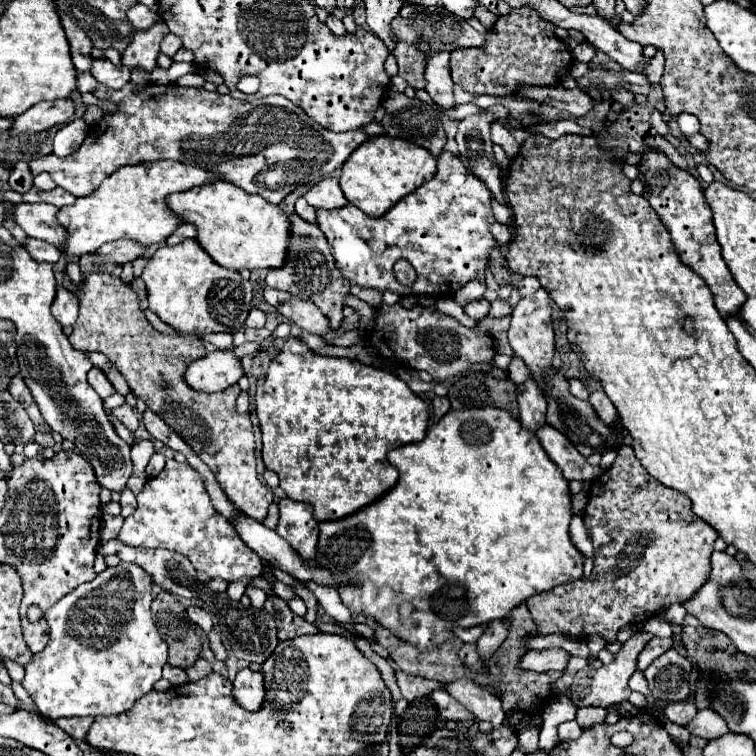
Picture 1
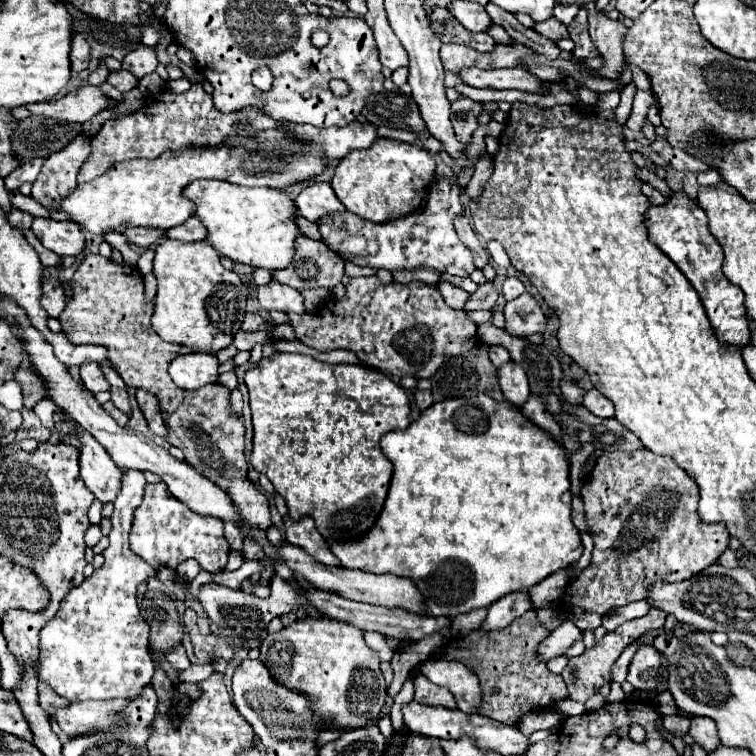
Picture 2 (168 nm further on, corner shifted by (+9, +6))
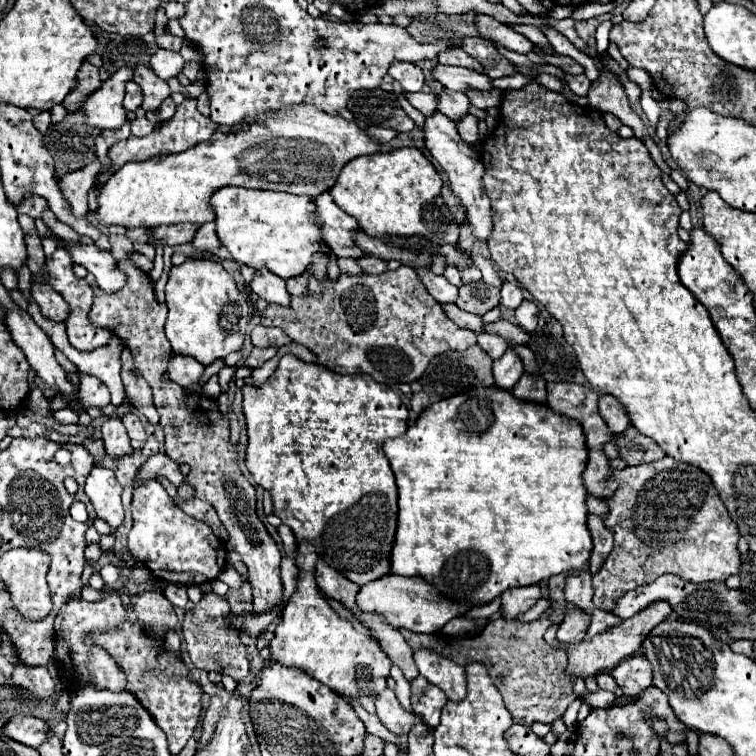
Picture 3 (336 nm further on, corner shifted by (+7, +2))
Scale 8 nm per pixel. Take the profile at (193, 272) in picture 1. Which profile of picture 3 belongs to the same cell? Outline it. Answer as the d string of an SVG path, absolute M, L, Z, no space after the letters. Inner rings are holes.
M186 259L182 265L172 265L166 283L166 305L168 319L164 331L174 353L190 355L202 365L210 365L242 347L252 305L220 263Z

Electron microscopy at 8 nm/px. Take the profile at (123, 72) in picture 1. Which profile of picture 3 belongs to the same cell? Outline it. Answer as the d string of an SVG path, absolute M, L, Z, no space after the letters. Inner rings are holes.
M128 81L126 95L124 95L124 107L130 111L136 111L136 107L140 107L140 103L142 103L142 89L134 81Z

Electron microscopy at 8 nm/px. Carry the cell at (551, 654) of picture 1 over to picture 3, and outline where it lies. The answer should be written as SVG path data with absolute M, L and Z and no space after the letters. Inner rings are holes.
M572 611L570 615L564 617L560 629L558 629L558 641L562 645L574 645L574 643L580 643L584 639L584 633L590 625L590 615L588 613L580 613L580 611Z

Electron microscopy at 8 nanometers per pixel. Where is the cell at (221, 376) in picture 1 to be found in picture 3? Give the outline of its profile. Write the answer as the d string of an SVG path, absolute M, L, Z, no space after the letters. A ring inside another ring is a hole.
M174 355L170 365L168 365L168 375L174 383L188 387L188 385L198 385L204 373L204 365L194 361L192 357L184 357L184 355Z

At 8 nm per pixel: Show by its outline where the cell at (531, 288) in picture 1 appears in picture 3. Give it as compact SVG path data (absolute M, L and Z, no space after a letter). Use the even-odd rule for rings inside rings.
M504 283L502 291L500 291L500 303L504 307L516 309L522 303L522 291L514 283Z

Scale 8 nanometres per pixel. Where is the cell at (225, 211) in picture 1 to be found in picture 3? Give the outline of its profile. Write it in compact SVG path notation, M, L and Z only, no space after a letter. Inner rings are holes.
M222 187L212 193L210 207L214 209L214 223L220 243L230 251L232 259L240 265L248 265L252 269L266 267L268 271L280 275L282 279L290 279L302 275L312 261L310 257L316 251L322 251L322 237L318 231L318 223L312 219L314 199L308 195L292 195L282 191L264 191L264 189L244 189L244 187Z

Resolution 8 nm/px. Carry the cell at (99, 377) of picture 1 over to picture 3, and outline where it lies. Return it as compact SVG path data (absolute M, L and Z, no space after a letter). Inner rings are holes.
M80 373L78 387L84 407L106 407L110 403L110 391L98 377Z

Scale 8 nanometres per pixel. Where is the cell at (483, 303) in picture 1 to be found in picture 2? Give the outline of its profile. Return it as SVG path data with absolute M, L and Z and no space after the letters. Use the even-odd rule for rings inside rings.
M438 283L436 287L438 287L440 295L444 297L444 301L446 301L450 307L454 307L454 309L462 309L462 307L464 307L464 303L466 303L466 299L468 299L468 293L466 293L464 289L460 289L460 287L452 285L452 283Z

